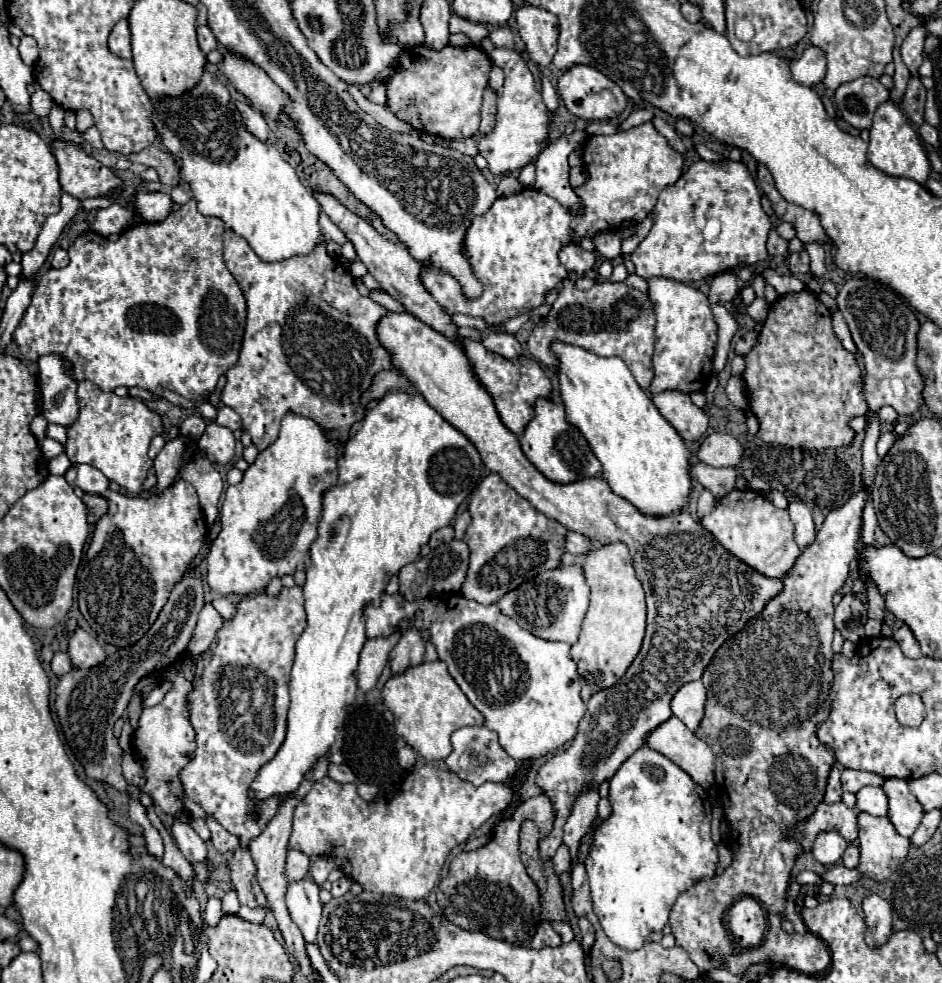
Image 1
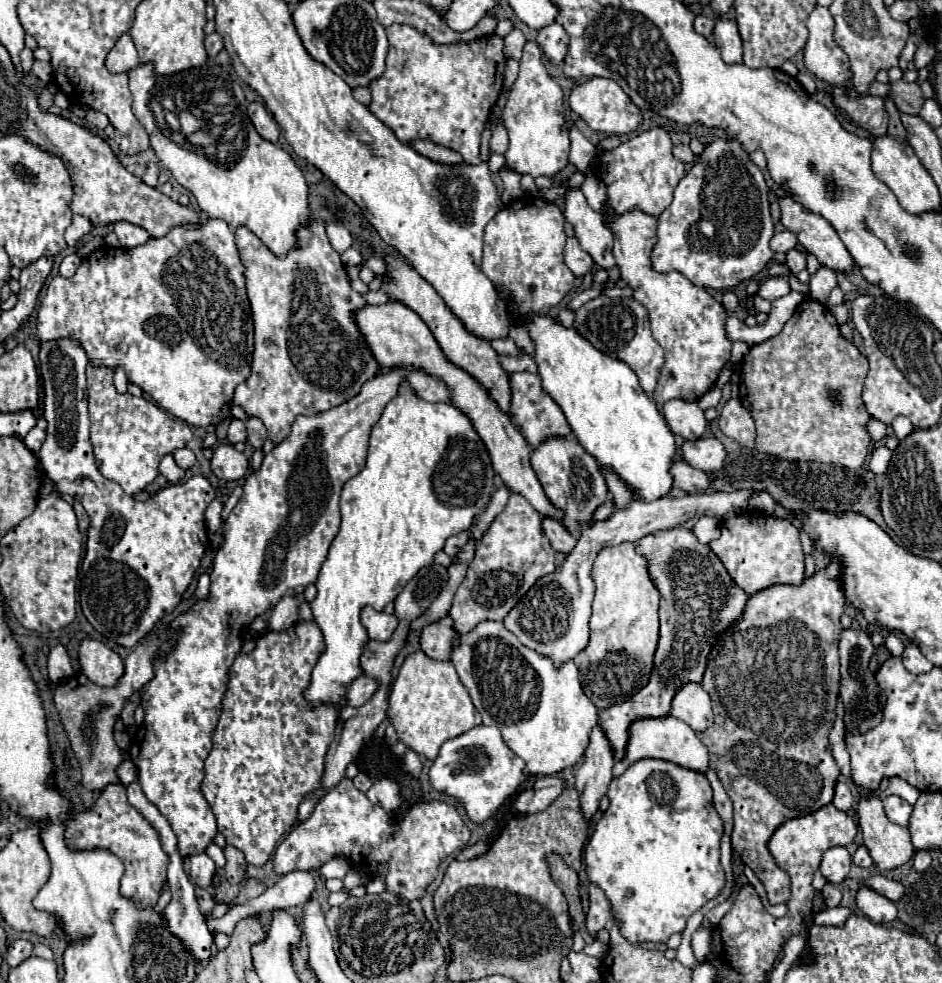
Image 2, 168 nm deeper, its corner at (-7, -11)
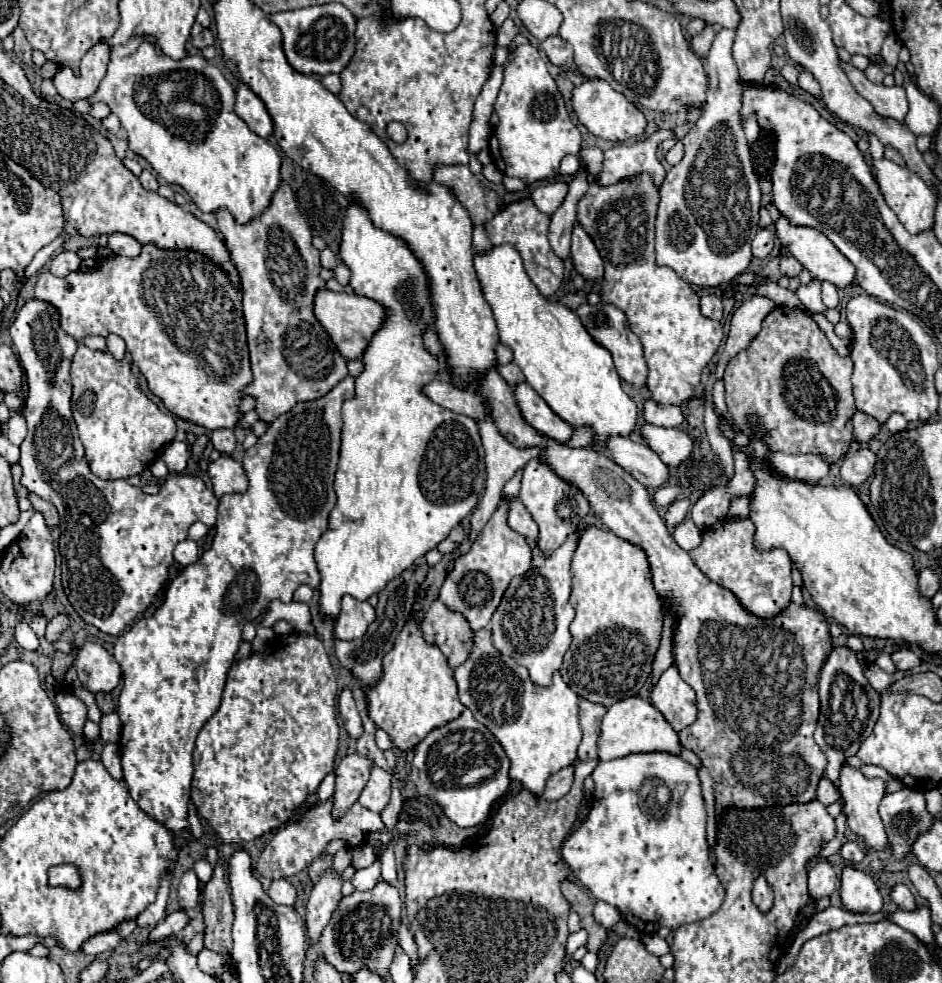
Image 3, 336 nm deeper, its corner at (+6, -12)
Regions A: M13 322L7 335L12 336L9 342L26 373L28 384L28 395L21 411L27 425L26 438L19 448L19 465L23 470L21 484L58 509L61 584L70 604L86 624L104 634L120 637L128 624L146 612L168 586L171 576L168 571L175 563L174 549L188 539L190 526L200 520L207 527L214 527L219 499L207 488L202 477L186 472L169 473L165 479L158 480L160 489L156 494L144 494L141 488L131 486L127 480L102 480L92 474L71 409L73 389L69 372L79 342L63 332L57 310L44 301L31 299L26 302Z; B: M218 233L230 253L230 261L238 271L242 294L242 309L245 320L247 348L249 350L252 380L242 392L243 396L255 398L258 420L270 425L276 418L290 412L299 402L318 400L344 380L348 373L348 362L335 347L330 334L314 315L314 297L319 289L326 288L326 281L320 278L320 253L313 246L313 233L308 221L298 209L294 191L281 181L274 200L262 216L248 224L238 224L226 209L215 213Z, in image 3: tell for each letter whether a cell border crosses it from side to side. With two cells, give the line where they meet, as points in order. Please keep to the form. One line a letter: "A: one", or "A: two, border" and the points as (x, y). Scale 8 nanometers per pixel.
A: one
B: one

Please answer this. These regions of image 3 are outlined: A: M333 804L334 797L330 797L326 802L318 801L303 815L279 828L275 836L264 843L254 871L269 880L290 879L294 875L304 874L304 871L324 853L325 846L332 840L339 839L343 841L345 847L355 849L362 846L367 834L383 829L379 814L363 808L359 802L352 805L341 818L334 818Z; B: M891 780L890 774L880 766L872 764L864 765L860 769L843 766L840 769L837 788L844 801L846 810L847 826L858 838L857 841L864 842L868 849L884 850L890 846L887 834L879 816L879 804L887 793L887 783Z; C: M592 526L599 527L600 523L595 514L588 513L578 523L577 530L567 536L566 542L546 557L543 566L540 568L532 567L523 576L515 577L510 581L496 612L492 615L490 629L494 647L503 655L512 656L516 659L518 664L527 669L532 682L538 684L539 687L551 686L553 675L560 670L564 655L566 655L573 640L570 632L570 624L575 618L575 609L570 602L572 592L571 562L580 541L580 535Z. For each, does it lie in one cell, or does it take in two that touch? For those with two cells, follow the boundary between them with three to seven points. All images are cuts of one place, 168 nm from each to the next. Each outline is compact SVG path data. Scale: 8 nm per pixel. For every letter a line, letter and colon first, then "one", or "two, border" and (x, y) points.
A: one
B: two, border (860, 769), (865, 776), (880, 777), (886, 783)
C: one

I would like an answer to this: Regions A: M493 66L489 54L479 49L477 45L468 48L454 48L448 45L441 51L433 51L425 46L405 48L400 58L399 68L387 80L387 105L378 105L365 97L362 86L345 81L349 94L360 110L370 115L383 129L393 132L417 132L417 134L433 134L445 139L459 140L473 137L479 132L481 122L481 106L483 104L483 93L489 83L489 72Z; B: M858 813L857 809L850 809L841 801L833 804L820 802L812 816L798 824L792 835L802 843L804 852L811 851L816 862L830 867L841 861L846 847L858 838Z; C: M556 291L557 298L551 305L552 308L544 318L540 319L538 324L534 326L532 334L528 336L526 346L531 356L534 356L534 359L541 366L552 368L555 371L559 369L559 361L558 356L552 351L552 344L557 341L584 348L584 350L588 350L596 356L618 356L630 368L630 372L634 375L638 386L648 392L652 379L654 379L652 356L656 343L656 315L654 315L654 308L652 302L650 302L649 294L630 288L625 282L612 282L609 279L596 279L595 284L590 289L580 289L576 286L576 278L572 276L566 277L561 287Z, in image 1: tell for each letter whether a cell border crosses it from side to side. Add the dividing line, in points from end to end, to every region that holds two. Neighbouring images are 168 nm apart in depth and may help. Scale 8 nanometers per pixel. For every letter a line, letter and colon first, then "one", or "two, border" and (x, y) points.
A: two, border (387, 105), (392, 112), (400, 119), (403, 119), (412, 129)
B: two, border (848, 843), (836, 831), (829, 829), (820, 831), (815, 836), (810, 846), (811, 850)
C: one

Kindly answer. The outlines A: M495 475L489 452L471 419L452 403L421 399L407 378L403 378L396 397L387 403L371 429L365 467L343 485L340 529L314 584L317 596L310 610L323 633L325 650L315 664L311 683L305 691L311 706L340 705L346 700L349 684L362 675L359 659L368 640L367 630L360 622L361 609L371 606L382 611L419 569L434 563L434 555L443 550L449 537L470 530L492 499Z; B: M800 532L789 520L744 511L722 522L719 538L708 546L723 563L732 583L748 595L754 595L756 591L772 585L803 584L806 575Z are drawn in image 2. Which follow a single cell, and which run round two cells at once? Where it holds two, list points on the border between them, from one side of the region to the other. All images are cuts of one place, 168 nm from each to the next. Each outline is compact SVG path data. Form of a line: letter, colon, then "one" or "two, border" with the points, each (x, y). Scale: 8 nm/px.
A: one
B: one

